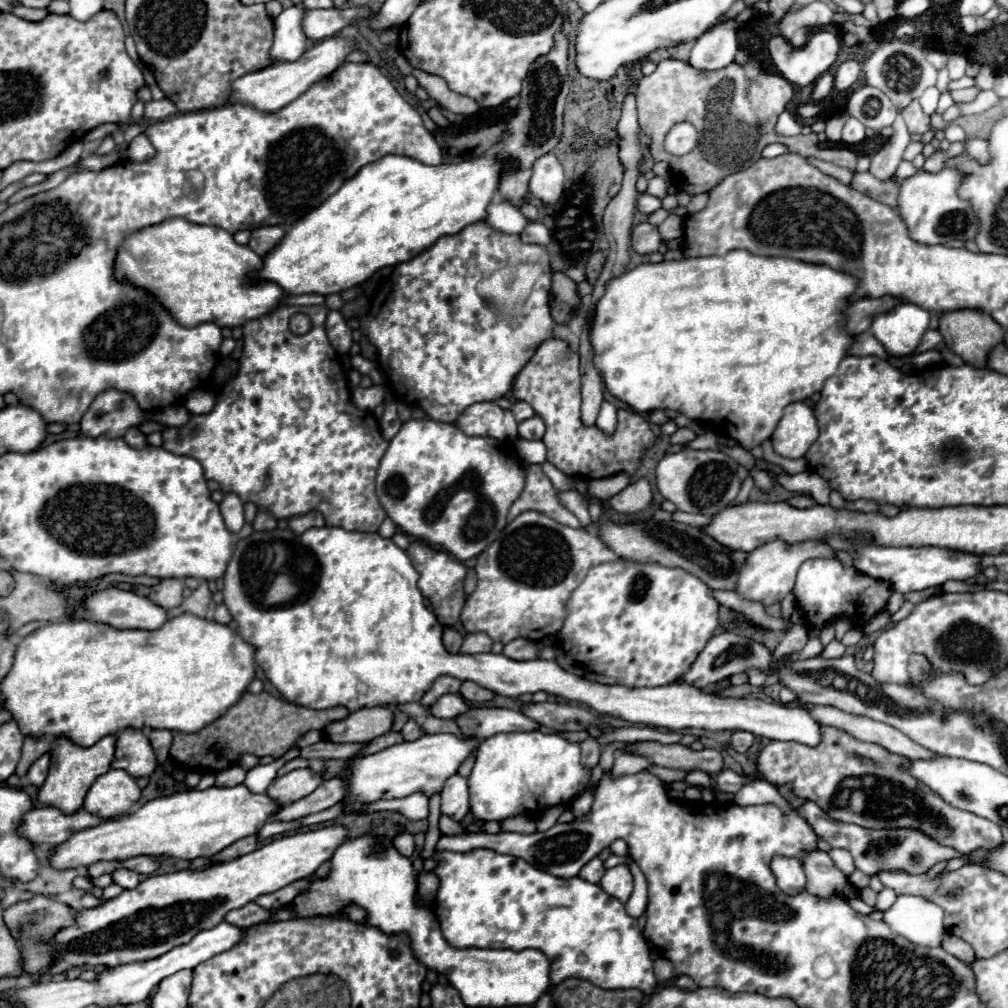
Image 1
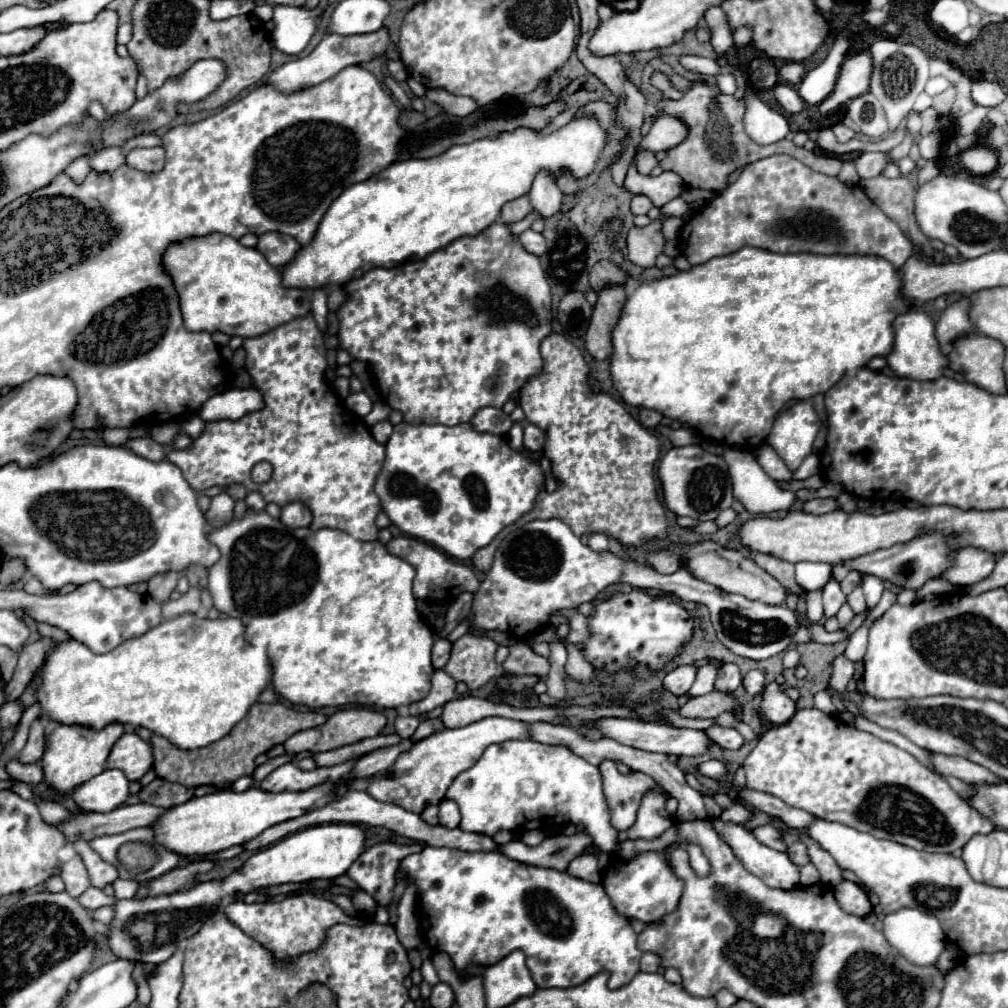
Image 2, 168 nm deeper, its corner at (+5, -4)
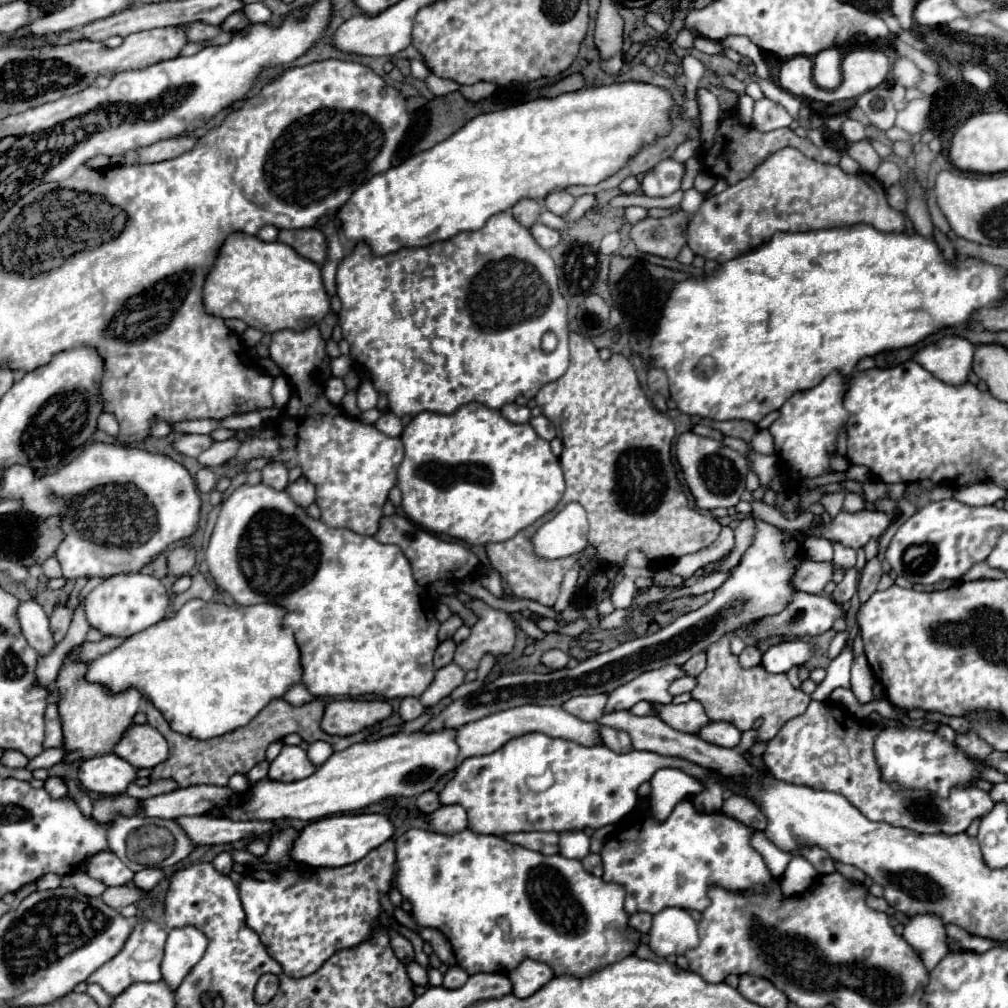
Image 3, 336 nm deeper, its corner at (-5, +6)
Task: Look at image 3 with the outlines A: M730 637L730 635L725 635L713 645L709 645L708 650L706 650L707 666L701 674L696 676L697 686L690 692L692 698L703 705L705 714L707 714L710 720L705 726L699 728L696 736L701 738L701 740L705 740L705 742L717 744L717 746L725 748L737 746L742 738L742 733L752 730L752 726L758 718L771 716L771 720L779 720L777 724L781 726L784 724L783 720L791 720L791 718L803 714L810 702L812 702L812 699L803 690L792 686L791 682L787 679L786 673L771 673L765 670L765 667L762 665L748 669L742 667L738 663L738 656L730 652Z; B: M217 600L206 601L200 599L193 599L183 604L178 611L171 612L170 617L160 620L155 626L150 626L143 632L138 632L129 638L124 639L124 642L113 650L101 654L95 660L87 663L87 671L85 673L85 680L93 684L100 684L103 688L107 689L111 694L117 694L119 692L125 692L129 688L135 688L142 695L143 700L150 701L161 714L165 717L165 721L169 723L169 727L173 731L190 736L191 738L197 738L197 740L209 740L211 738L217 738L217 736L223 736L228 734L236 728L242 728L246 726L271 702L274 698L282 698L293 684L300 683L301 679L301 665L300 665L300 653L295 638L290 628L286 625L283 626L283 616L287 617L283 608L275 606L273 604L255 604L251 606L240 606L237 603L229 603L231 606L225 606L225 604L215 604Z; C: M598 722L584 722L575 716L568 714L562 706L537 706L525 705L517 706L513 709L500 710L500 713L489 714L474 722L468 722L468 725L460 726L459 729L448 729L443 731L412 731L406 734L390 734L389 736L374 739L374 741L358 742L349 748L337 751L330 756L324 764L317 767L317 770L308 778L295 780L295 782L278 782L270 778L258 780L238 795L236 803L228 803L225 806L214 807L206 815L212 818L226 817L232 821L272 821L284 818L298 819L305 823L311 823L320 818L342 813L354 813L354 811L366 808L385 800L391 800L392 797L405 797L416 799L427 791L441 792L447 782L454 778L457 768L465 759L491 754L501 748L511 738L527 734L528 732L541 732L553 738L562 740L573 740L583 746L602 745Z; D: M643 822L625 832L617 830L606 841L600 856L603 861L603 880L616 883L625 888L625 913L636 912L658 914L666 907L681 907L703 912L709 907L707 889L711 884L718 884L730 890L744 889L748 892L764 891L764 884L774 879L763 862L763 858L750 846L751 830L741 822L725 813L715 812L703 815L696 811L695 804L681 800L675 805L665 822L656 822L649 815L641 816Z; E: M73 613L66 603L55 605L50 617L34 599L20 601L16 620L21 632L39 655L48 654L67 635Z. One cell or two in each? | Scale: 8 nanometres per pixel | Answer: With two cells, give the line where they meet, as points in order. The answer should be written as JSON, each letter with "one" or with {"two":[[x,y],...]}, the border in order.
{"A":{"two":[[710,721],[728,721],[742,732]]},"B":"one","C":{"two":[[456,729],[454,740],[458,751],[455,764],[432,786],[432,790]]},"D":"one","E":{"two":[[48,617],[49,629],[56,642]]}}

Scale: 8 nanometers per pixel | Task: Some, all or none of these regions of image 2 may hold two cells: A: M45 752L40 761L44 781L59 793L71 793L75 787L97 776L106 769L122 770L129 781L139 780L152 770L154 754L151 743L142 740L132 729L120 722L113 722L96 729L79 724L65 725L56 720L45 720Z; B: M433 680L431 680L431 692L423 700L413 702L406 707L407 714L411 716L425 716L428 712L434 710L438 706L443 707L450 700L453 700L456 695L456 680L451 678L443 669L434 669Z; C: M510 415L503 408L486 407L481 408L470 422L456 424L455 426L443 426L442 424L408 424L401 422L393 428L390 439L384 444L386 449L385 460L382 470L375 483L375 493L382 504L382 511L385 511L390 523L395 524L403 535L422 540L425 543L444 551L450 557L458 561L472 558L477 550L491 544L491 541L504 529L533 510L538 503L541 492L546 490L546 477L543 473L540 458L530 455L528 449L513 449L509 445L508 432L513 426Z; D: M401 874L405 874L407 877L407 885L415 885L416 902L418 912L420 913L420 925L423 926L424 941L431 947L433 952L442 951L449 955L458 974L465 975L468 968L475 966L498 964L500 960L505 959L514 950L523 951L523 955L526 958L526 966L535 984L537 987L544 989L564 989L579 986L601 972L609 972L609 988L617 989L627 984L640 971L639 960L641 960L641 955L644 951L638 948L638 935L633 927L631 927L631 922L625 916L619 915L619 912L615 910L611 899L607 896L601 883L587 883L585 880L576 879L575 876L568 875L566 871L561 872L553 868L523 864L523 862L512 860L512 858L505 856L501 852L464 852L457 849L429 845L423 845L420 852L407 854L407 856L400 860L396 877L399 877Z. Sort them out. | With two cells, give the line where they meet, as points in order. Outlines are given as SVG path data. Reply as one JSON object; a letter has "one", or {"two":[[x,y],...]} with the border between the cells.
{"A":{"two":[[127,728],[114,742],[108,753],[105,760],[106,768]]},"B":"one","C":{"two":[[469,423],[481,431],[488,431],[497,435],[507,435]]},"D":"one"}

